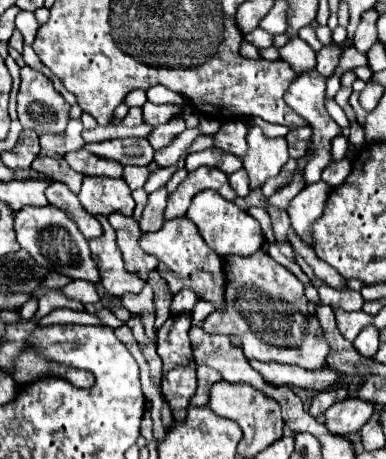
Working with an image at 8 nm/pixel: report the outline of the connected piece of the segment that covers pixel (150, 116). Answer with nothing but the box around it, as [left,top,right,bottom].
[143,102,181,126]

